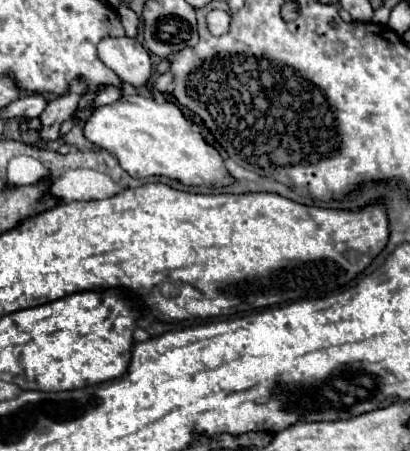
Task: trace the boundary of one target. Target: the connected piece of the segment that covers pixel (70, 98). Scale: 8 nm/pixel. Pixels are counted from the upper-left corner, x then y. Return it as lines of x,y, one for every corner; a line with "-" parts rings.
75,78
71,84
69,84
69,90
47,102
47,108
43,110
43,114
39,116
43,126
41,126
41,138
43,140
57,140
59,138
59,130
61,130
61,124
65,120
69,120
77,108
77,102
79,98
89,90
89,86
85,84
85,80
81,78

